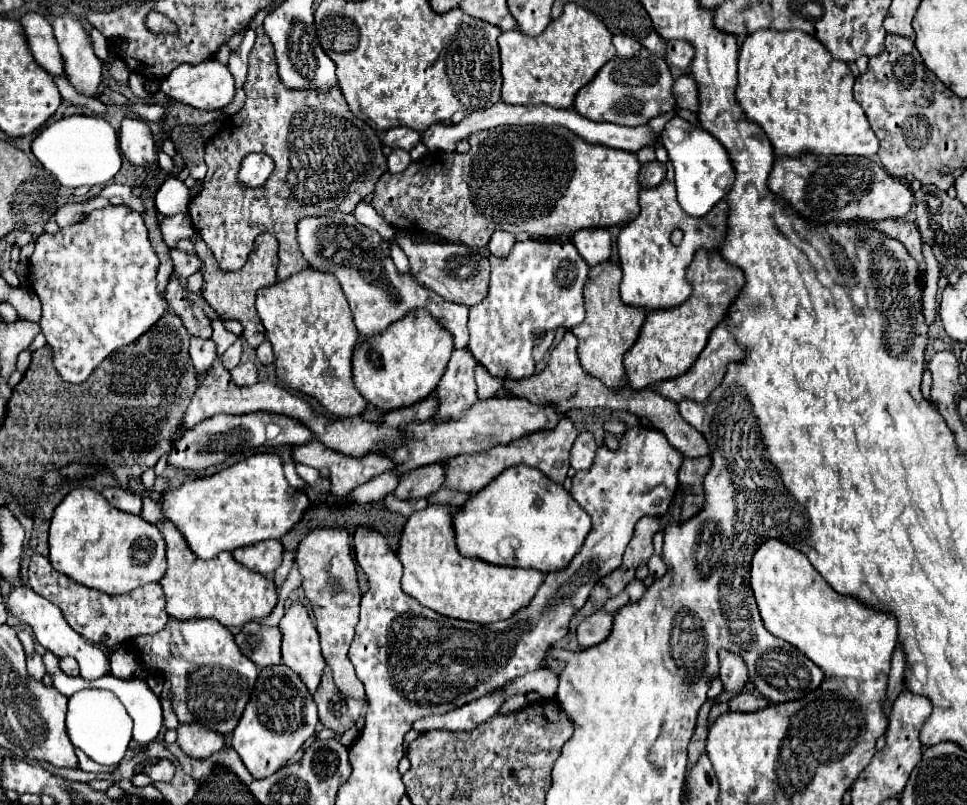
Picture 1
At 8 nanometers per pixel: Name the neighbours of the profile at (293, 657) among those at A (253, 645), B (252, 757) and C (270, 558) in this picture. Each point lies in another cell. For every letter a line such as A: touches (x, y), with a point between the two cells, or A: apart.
A: touches (281, 643)
B: touches (299, 677)
C: apart

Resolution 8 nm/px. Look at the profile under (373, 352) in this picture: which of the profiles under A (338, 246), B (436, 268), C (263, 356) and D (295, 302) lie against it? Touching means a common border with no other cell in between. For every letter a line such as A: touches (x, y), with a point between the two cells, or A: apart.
A: touches (405, 315)
B: apart
C: apart
D: touches (352, 375)

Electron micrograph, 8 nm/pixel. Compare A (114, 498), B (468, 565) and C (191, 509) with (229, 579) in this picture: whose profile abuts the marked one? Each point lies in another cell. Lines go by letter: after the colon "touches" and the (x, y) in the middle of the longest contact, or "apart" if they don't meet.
A: touches (141, 506)
B: apart
C: touches (185, 539)

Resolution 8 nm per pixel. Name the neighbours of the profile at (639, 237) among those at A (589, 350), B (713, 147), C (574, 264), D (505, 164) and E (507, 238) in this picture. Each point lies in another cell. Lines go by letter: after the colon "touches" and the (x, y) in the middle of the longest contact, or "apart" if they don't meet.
A: touches (620, 296)
B: touches (685, 211)
C: apart
D: touches (639, 208)
E: apart

